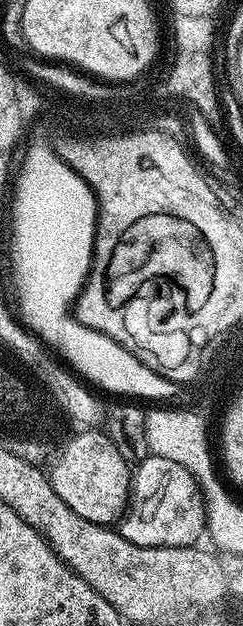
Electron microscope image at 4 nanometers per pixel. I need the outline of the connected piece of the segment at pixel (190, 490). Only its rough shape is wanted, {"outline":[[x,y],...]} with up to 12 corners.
{"outline":[[149,455],[133,468],[117,530],[142,548],[205,532],[199,484]]}

